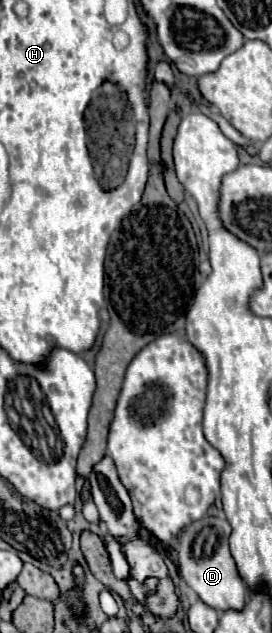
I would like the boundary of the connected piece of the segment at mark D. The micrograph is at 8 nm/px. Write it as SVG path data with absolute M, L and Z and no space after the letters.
M205 516L181 532L179 546L177 546L179 570L181 570L185 584L207 606L211 606L219 612L243 610L245 600L247 600L247 586L239 578L237 568L235 568L235 560L229 552L229 534L231 534L231 526L227 520Z

